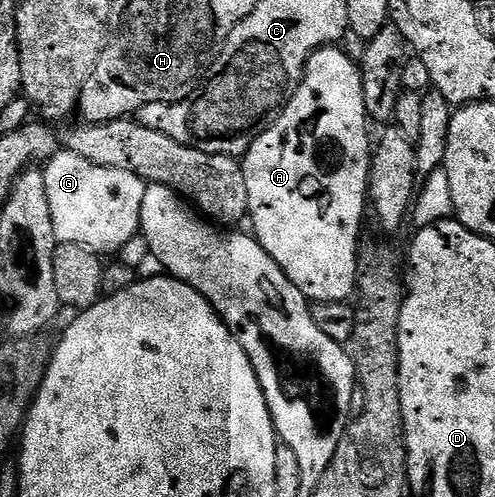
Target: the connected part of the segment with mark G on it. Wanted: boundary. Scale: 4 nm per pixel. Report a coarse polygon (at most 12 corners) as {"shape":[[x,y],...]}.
{"shape":[[67,151],[43,166],[57,242],[119,254],[146,183]]}

